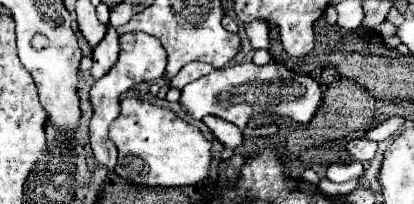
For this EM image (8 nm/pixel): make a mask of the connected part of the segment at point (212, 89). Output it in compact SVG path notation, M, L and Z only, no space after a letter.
M244 62L216 68L210 74L186 84L180 96L180 106L190 118L202 120L208 114L218 116L236 124L244 136L256 136L256 130L248 126L248 120L254 116L286 116L306 124L320 108L320 102L322 90L316 80L310 76L294 74L278 62L270 62L266 66Z

